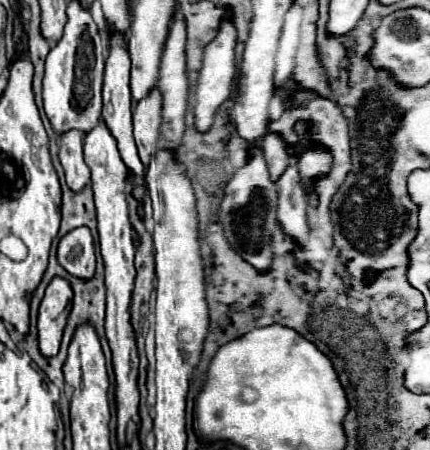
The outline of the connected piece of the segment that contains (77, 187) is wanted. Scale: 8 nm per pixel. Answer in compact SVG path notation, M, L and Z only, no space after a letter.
M67 131L59 137L59 159L65 169L67 185L71 191L79 193L85 185L91 183L91 171L83 159L83 133Z

